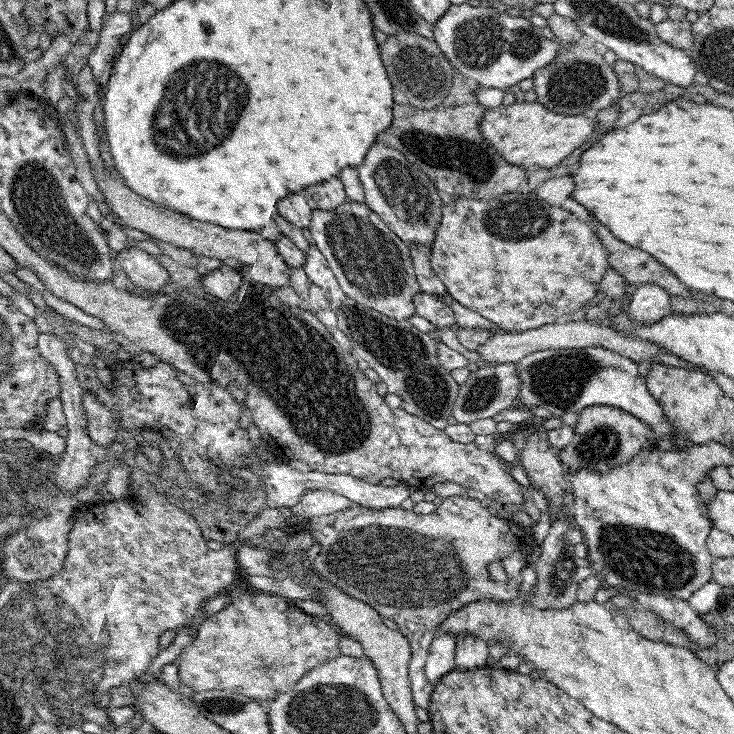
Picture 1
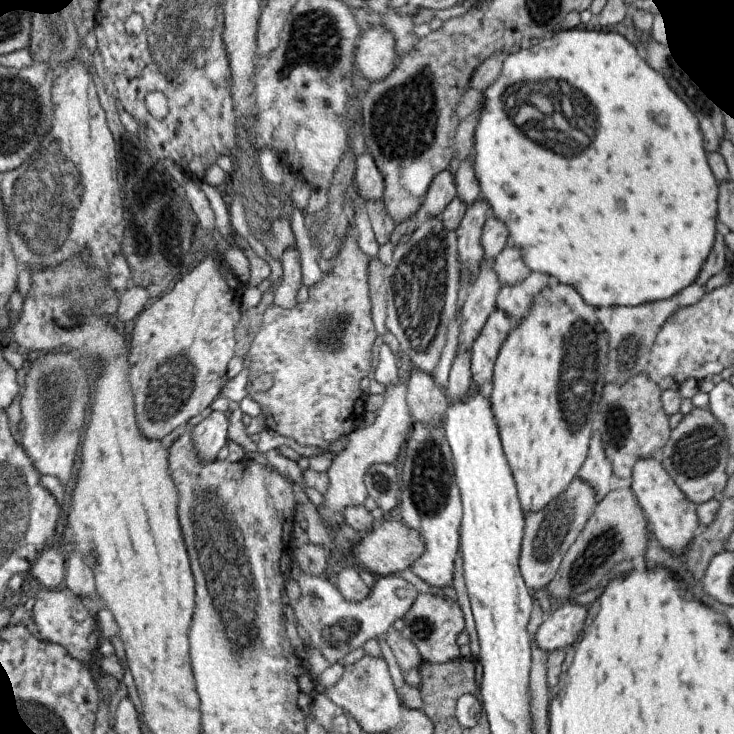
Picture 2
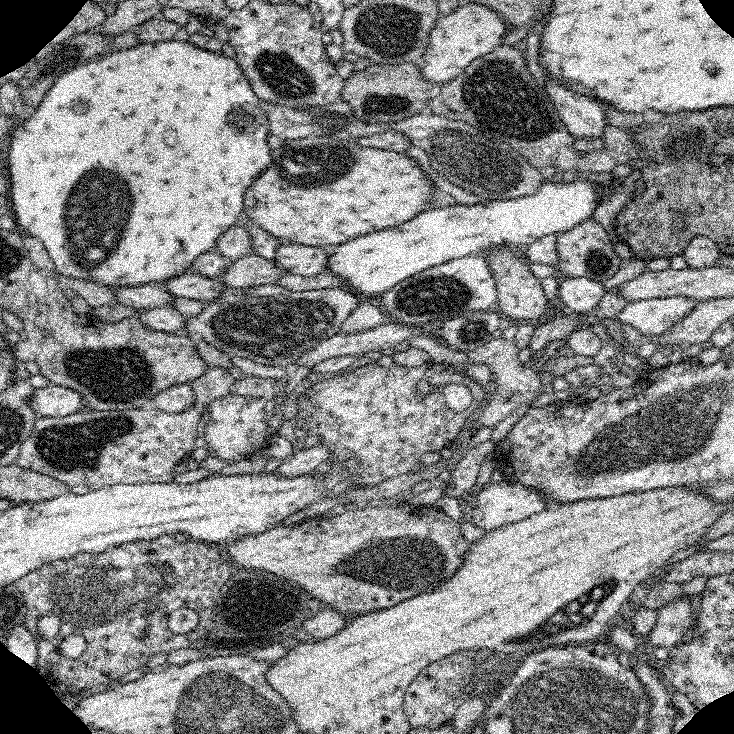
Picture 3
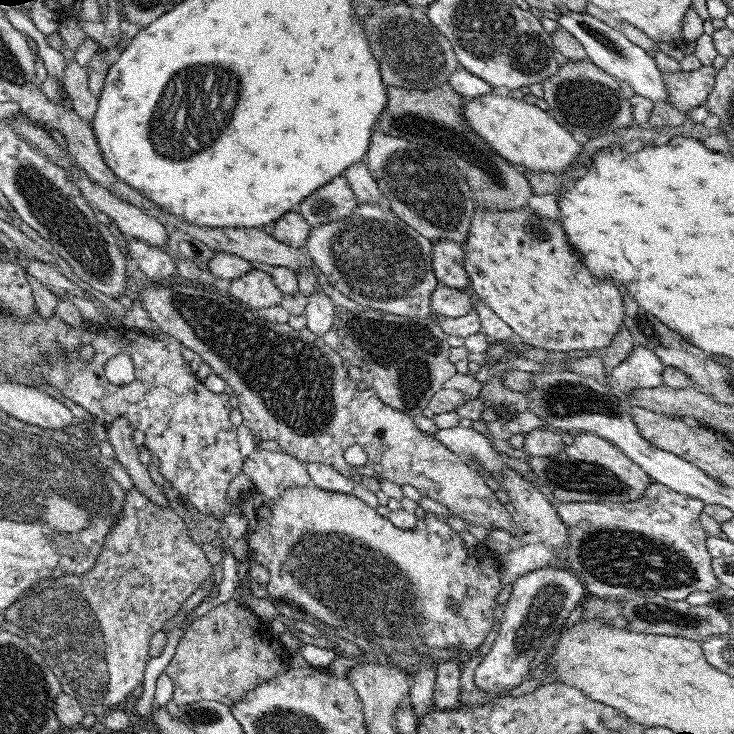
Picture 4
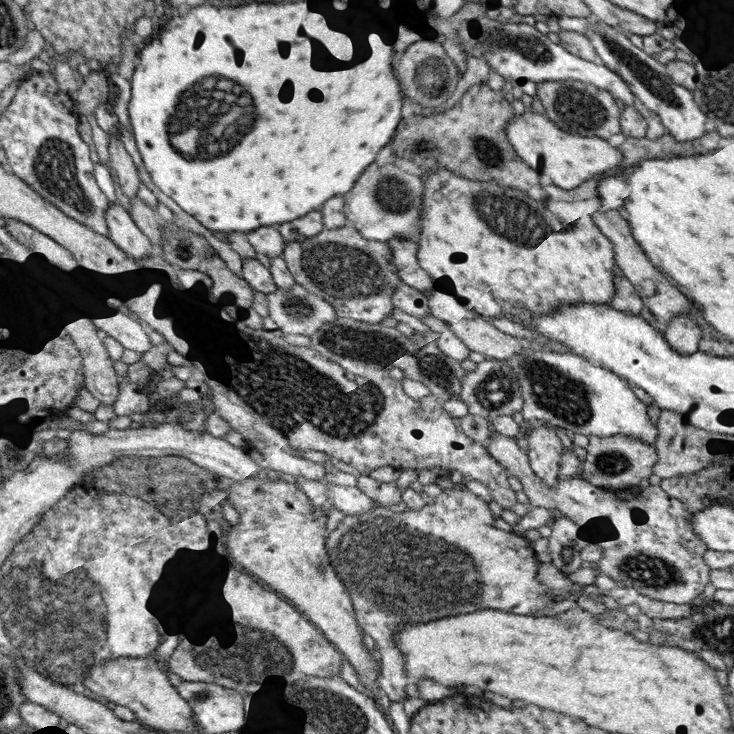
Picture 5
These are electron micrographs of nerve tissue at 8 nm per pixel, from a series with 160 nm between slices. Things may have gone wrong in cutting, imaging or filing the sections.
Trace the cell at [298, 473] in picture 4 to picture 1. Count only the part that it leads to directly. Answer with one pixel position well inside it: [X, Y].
[313, 504]

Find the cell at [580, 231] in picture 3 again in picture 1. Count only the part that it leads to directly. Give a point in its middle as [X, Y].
[602, 437]

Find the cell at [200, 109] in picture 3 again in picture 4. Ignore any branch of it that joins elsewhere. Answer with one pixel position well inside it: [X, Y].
[308, 92]

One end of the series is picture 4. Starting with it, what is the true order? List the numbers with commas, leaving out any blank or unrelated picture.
4, 1, 5, 2, 3

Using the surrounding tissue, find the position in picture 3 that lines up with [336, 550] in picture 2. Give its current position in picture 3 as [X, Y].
[553, 360]

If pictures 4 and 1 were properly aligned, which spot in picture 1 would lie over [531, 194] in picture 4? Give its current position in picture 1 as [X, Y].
[511, 189]

